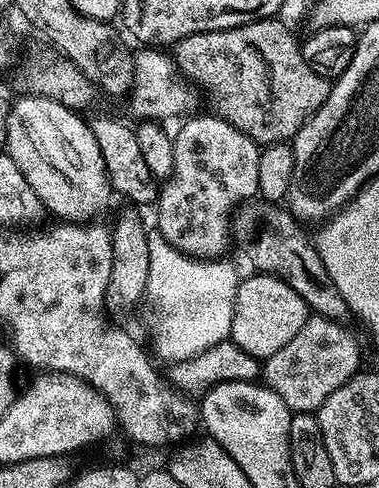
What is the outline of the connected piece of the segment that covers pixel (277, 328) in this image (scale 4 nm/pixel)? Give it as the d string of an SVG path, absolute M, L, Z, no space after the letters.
M253 272L250 275L250 278L242 277L237 283L231 340L236 346L243 348L243 352L264 360L279 352L283 344L291 344L295 332L299 332L299 328L303 328L305 321L311 317L311 311L303 296L295 292L295 288L291 288L274 274Z

